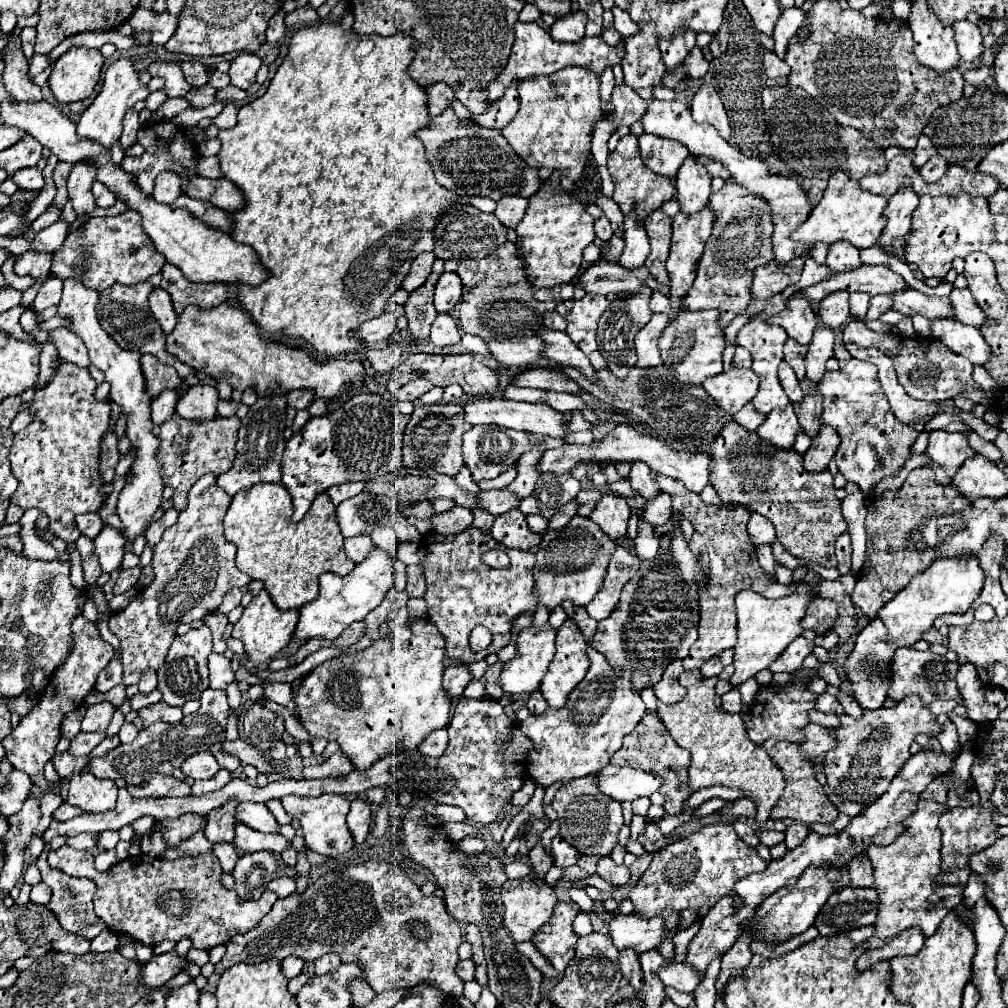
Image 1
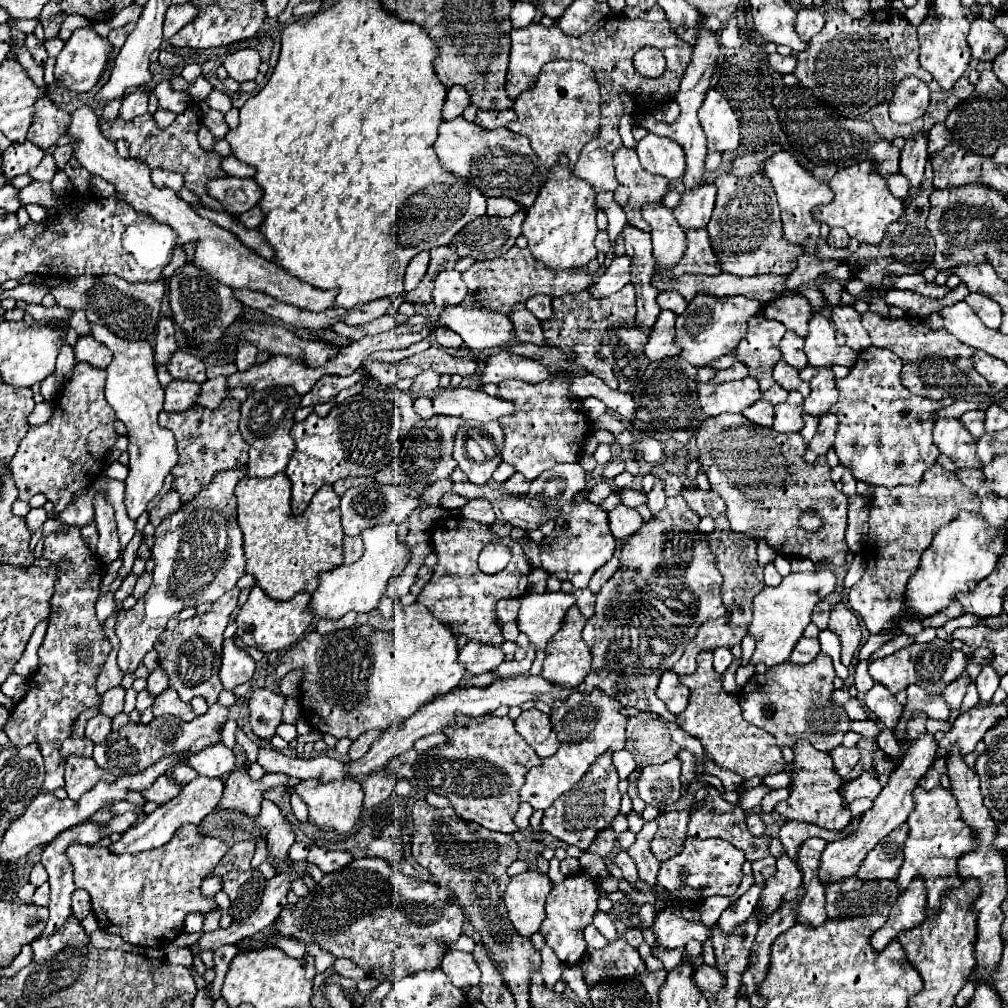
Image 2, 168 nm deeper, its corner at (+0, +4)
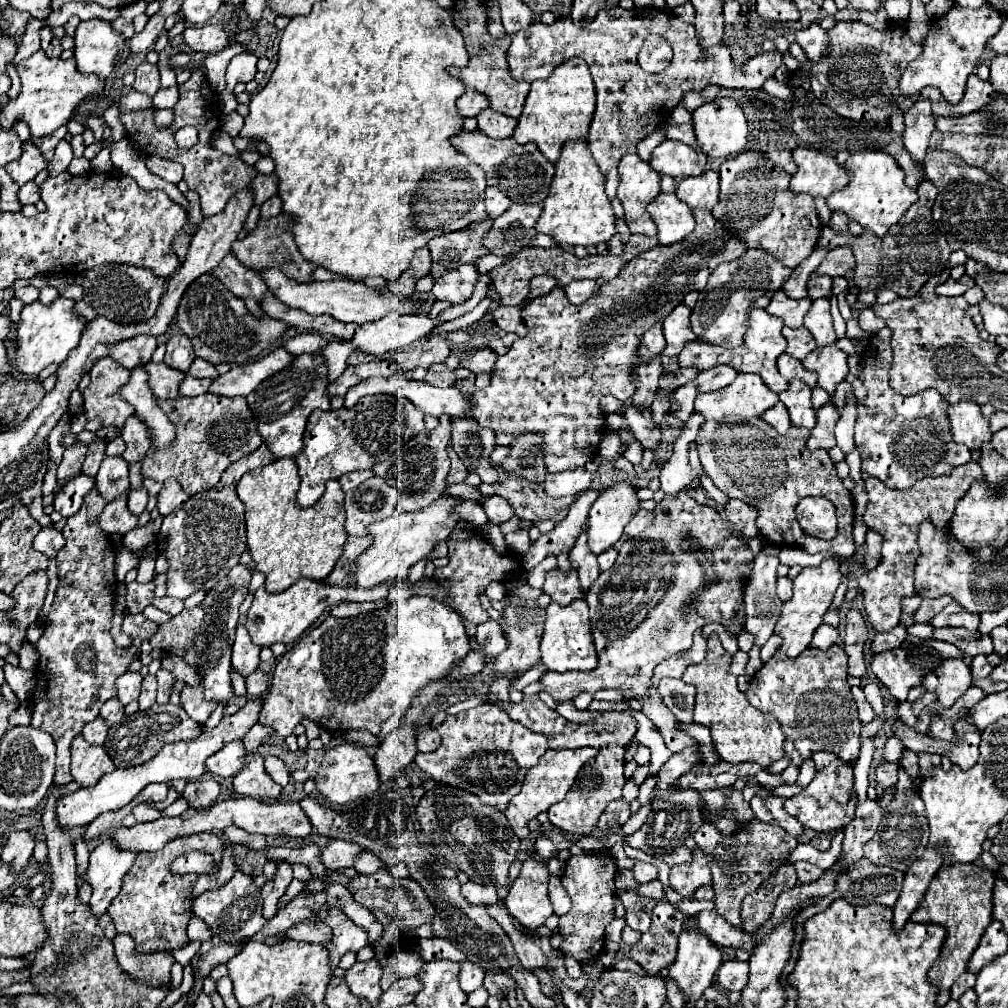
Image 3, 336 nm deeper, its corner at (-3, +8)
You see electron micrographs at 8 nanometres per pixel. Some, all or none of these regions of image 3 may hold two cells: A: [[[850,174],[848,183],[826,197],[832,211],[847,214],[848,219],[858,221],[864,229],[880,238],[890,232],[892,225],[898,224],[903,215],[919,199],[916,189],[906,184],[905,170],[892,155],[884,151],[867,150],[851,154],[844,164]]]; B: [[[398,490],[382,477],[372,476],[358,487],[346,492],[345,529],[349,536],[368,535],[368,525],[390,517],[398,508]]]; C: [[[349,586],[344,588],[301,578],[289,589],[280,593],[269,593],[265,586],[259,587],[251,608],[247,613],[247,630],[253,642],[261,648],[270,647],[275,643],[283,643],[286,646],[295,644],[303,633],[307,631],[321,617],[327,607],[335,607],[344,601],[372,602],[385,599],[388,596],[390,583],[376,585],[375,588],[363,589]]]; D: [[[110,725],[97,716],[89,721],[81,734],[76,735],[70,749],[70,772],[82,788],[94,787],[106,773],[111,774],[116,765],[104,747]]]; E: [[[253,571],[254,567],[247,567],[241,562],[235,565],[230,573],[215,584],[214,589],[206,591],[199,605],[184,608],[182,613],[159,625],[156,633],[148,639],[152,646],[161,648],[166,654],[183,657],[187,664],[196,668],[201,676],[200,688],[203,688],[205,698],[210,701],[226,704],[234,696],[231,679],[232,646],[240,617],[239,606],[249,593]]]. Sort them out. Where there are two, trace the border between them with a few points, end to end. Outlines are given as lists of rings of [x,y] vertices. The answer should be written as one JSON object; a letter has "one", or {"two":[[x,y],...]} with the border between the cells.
{"A":"one","B":"one","C":"one","D":{"two":[[79,734],[88,742],[103,746]]},"E":"one"}

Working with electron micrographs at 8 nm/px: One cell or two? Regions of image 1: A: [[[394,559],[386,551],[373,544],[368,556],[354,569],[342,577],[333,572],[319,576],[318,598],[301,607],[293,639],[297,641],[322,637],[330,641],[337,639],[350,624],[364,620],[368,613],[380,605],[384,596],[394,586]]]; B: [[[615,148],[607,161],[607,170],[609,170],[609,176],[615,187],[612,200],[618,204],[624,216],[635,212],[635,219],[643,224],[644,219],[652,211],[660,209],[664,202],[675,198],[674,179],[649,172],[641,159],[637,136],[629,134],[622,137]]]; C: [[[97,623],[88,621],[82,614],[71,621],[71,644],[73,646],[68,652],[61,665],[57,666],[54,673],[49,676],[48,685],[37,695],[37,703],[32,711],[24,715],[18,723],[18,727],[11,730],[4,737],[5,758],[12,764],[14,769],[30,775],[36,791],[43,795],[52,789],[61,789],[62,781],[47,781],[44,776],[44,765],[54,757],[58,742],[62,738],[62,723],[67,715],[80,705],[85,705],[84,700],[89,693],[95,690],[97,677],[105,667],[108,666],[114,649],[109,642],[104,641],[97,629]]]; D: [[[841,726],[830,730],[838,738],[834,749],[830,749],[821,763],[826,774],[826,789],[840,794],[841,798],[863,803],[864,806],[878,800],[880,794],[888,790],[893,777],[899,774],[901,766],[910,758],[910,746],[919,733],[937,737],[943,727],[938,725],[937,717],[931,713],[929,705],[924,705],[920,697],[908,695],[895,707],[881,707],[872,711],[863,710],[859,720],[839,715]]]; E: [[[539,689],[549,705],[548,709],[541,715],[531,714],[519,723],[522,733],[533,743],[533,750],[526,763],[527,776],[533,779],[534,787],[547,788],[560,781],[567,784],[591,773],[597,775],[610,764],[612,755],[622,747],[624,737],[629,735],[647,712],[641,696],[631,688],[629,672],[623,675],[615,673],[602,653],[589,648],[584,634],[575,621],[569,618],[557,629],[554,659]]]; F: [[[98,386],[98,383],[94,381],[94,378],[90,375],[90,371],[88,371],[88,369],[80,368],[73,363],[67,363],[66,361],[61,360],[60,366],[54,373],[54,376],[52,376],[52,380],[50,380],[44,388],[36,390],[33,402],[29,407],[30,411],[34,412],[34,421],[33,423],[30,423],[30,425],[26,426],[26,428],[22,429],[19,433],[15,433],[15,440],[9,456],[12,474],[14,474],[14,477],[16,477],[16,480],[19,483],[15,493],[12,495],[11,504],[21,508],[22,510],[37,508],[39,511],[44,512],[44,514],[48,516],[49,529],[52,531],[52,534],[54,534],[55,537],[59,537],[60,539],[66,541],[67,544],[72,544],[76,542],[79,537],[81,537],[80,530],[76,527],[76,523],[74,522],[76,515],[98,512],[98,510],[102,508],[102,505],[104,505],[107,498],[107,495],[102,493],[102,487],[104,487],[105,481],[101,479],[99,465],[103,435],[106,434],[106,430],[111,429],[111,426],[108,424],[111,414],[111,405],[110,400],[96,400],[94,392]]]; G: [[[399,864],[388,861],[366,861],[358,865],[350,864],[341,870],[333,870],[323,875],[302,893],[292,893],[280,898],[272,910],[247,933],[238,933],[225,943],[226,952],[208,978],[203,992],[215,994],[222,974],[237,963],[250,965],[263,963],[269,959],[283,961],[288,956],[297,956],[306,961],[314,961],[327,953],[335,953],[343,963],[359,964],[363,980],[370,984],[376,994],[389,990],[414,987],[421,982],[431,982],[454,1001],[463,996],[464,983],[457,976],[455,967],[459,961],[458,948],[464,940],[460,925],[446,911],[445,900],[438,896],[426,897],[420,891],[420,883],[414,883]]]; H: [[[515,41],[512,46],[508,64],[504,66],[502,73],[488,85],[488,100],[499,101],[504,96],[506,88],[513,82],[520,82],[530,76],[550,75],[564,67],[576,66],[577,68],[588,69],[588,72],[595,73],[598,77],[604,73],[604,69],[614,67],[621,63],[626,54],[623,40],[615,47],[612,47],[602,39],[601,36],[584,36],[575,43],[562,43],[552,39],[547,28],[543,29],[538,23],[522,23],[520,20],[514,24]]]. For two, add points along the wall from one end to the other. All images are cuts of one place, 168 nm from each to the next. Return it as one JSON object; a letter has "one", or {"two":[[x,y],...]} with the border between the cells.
{"A":"one","B":"one","C":"one","D":"one","E":{"two":[[589,648],[586,652],[590,663],[583,679],[569,693],[562,705],[549,706]]},"F":"one","G":"one","H":"one"}

